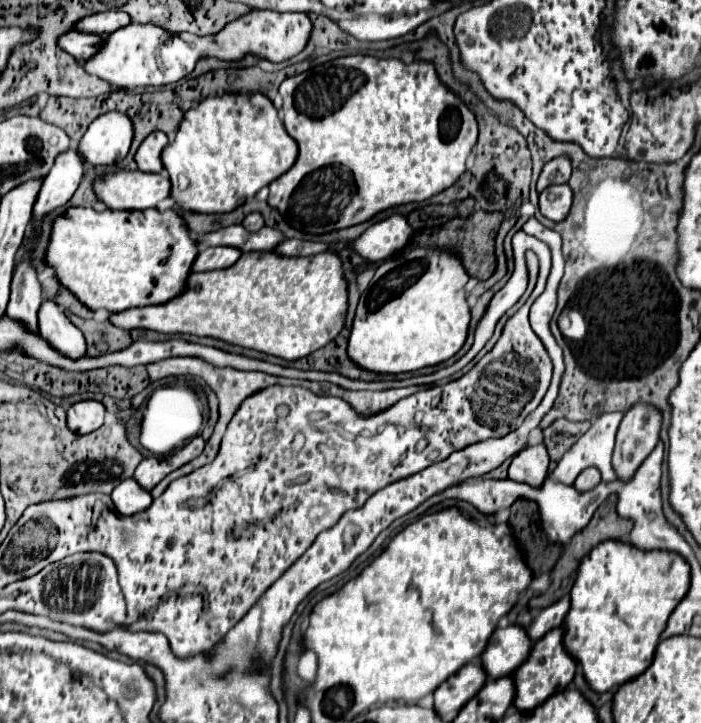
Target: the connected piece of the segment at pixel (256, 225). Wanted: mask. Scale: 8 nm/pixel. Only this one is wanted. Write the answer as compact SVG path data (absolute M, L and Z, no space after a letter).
M251 212L249 216L245 216L243 226L245 226L249 232L257 232L257 230L261 230L261 228L265 226L265 220L263 220L263 216L261 216L259 212Z

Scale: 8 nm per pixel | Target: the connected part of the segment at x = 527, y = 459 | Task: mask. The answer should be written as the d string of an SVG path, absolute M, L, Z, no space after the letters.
M545 444L527 446L517 456L513 456L513 462L509 466L509 478L517 482L527 482L531 486L541 486L547 476L549 466L549 454Z

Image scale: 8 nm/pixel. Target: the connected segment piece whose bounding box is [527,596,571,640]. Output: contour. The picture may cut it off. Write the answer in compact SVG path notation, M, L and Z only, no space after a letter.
M563 596L563 598L557 600L555 604L543 608L543 610L539 612L539 616L533 620L533 624L529 626L529 630L527 630L529 636L531 636L531 640L539 640L539 638L545 636L549 630L563 626L565 616L567 616L567 612L569 612L569 606L571 606L569 596Z

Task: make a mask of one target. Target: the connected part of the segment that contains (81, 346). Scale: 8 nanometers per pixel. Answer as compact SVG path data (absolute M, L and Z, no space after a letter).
M55 300L41 302L39 308L39 332L45 340L69 358L79 358L85 354L85 338L79 328L71 324L63 308Z

